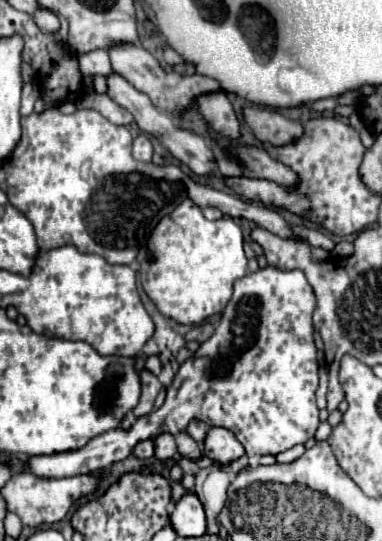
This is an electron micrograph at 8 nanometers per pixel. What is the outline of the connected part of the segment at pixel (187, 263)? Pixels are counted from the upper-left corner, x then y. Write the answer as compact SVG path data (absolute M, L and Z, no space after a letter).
M188 198L172 214L164 216L156 224L136 260L140 262L140 282L150 300L164 316L174 318L180 324L200 324L208 316L222 312L232 296L234 282L248 270L248 260L242 250L242 232L238 224L234 224L234 220L228 216L212 222L206 220L202 216L202 210Z

